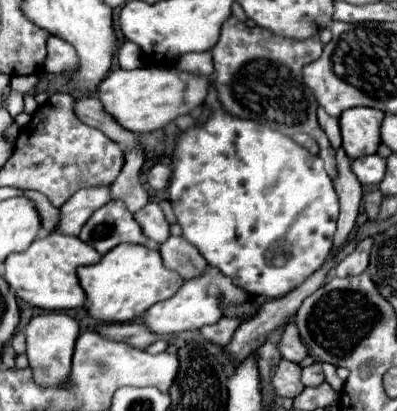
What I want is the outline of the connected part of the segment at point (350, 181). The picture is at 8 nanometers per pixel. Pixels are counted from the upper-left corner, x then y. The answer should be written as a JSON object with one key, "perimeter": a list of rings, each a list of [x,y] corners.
{"perimeter":[[[342,148],[336,150],[336,164],[338,164],[338,174],[334,178],[334,188],[340,198],[340,218],[338,218],[338,230],[334,234],[334,248],[340,248],[350,232],[354,230],[356,216],[360,210],[360,200],[362,200],[362,186],[358,178],[350,170],[350,158]]]}

